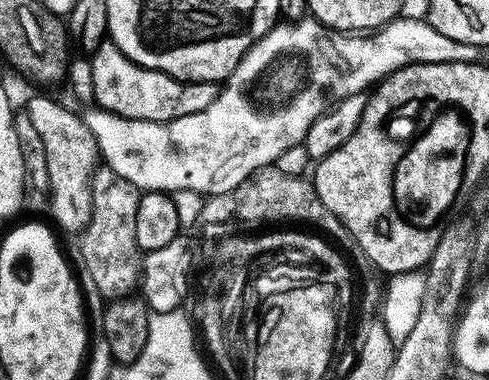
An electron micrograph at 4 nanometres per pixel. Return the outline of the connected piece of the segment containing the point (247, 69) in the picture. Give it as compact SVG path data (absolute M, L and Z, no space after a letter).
M315 18L280 22L241 58L206 110L161 122L126 120L113 112L105 112L99 106L92 106L88 113L83 113L82 119L96 139L103 163L130 181L135 188L144 192L169 194L194 191L210 197L234 190L234 186L238 186L238 182L245 180L251 172L275 165L282 150L290 150L290 146L302 144L310 126L314 126L314 122L329 111L330 106L345 100L347 96L371 89L391 72L397 72L407 64L453 64L459 60L468 62L473 59L472 52L473 45L454 42L454 38L438 34L438 30L434 30L427 19L397 18L371 34L338 32L335 28L327 28Z

